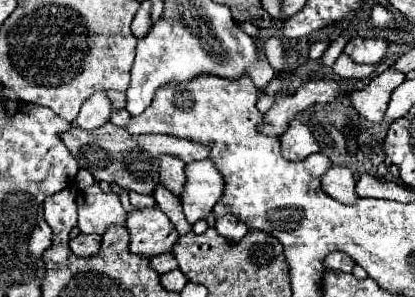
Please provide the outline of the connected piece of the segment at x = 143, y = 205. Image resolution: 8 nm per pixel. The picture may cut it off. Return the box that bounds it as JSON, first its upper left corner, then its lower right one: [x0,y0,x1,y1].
[129,193,155,209]

